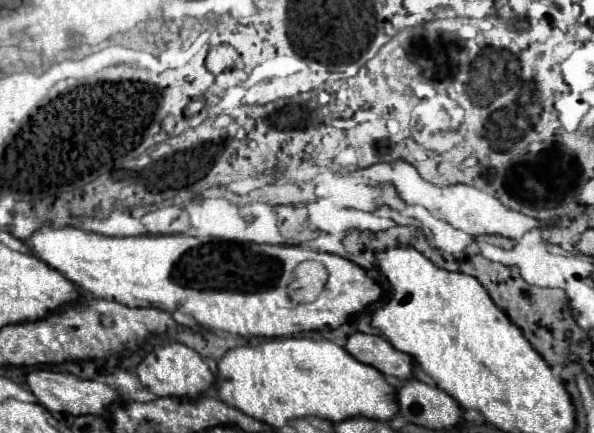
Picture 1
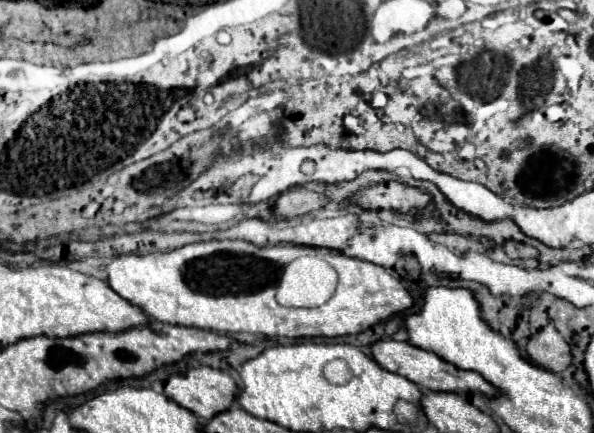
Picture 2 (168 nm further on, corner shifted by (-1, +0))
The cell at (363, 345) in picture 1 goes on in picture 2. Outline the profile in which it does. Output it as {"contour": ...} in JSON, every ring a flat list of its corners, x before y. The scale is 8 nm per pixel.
{"contour":[[378,340,370,346,370,354,372,358,390,372,396,372,404,378,408,378,410,382,426,388,426,390,442,390,442,392,468,392,468,394,480,394,484,398,492,398,494,396,494,386,490,386,480,374,476,372,466,372,466,370,458,370,452,364,444,362,442,358,438,358,434,352,426,352,420,350,416,346,410,346,408,342,396,342,396,340]]}

